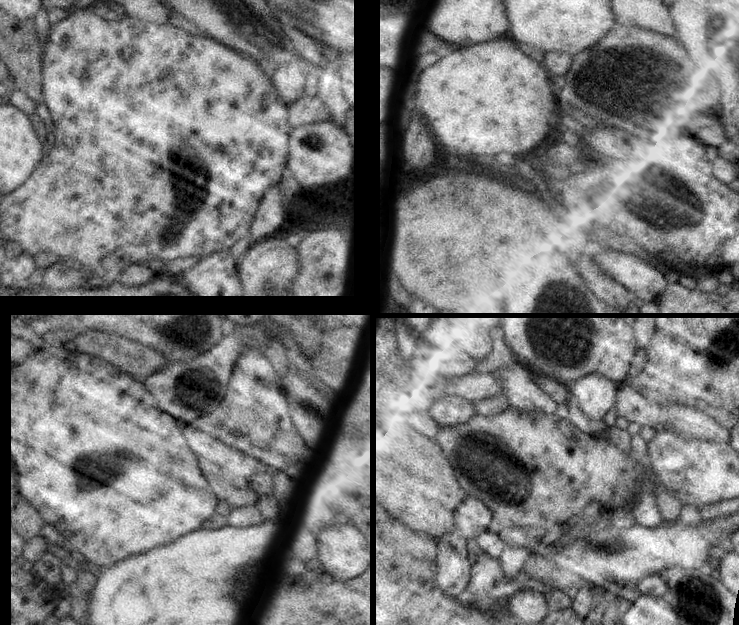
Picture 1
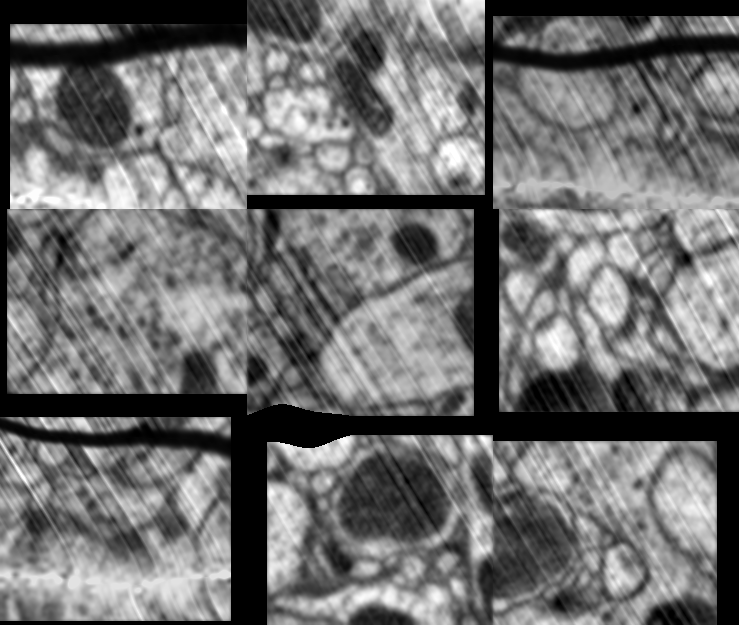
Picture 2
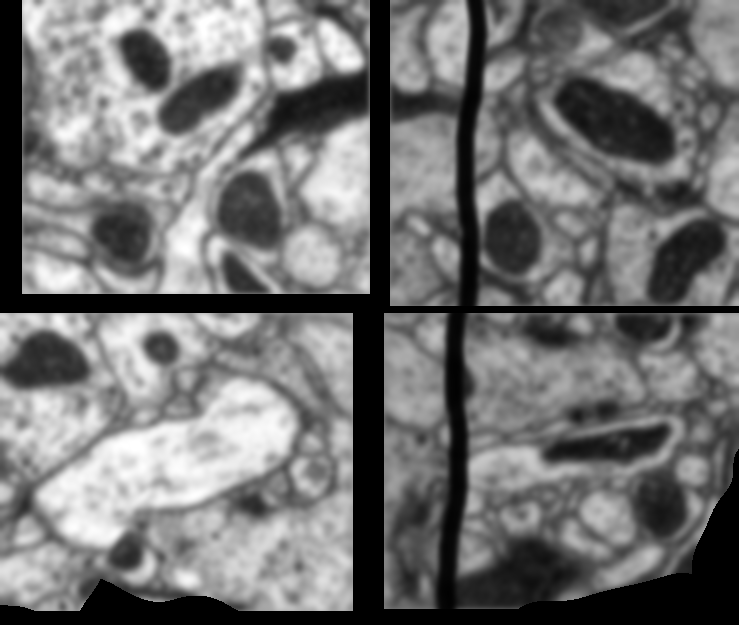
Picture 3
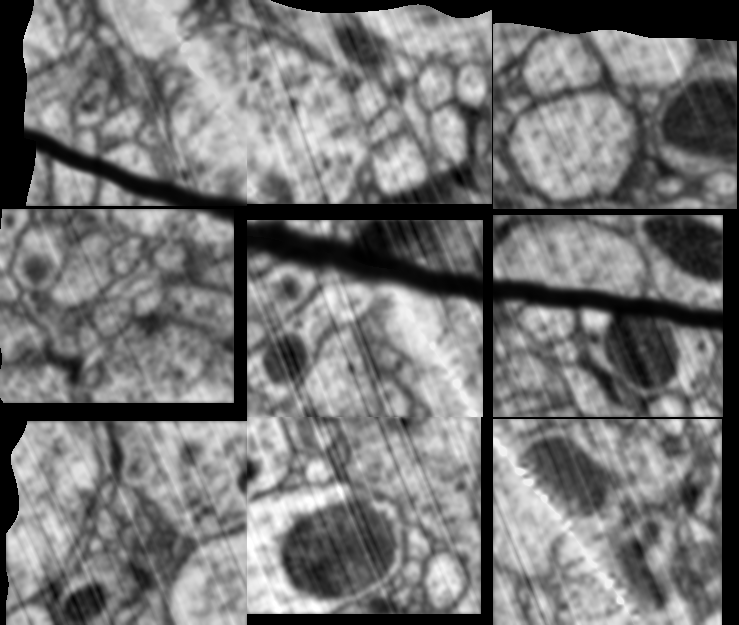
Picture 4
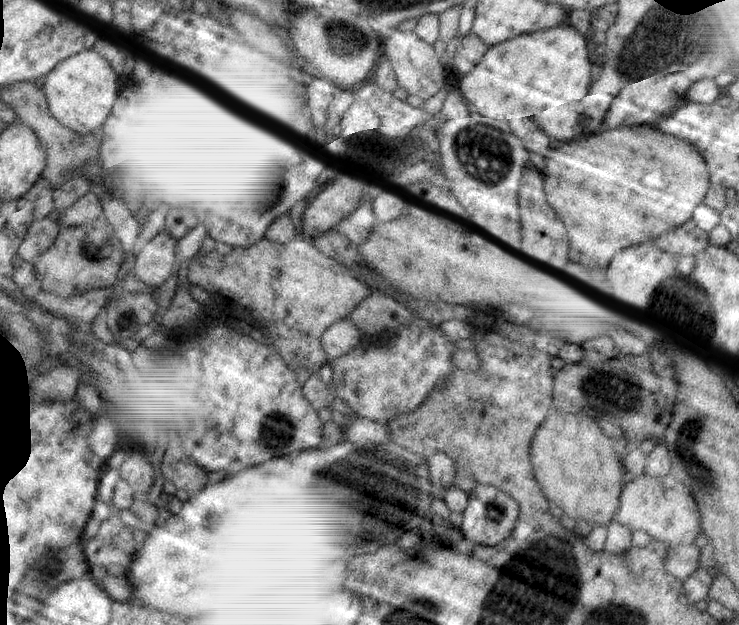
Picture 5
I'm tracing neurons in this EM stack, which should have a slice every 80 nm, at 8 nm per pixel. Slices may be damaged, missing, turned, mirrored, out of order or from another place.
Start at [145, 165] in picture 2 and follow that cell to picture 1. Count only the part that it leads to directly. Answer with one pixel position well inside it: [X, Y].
[688, 422]

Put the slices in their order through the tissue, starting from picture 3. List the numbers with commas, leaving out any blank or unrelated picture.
3, 1, 4, 2, 5

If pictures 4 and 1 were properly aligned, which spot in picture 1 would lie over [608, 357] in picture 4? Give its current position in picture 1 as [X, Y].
[528, 346]

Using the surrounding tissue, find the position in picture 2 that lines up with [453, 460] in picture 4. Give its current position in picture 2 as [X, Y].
[622, 448]

